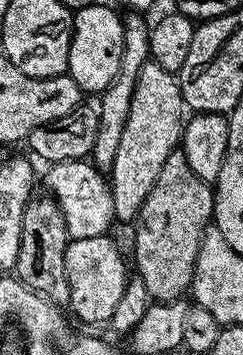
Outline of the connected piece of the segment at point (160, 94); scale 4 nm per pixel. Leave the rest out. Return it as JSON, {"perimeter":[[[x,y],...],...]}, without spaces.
{"perimeter":[[[148,61],[138,72],[138,84],[130,100],[130,112],[126,116],[126,126],[122,128],[122,140],[118,143],[118,153],[110,171],[110,185],[114,200],[114,218],[117,223],[135,223],[166,156],[170,156],[180,145],[180,136],[186,121],[184,97],[180,91],[177,75],[162,68],[154,61]]]}

